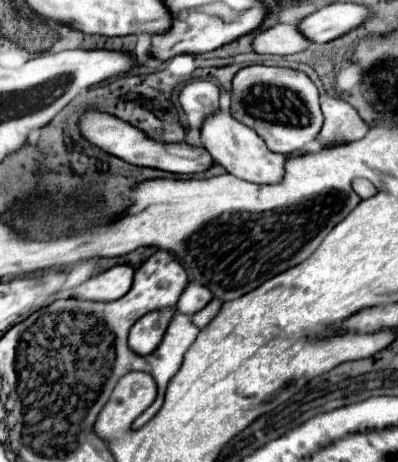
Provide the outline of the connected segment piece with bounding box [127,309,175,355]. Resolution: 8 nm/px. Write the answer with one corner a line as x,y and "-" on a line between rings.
161,309
153,311
149,315
143,315
129,331
129,349
139,355
153,353
163,339
163,333
167,329
167,321
175,315
175,309

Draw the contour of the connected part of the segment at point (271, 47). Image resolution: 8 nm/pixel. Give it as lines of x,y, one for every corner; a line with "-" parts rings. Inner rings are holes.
275,25
259,33
253,41
255,53
273,53
273,55
291,55
307,49
311,41
299,31
299,25

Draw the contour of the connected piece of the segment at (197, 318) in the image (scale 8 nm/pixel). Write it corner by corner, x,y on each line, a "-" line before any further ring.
213,299
207,307
203,307
201,311
197,311
191,319
193,319
193,323
197,325
197,327
203,327
203,325
207,325
213,317
215,317
215,313
219,311
219,307
221,307
221,301
219,299

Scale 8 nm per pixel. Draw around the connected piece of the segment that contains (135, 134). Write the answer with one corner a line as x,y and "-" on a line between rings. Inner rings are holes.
87,111
81,117
81,135
89,139
89,143
101,147
103,151
139,167
153,167
153,169
169,171
169,173
193,175
193,173
203,173
213,165
213,157
203,147
197,149
187,143
159,143
155,139
149,139
143,131
131,127
129,123
101,111

